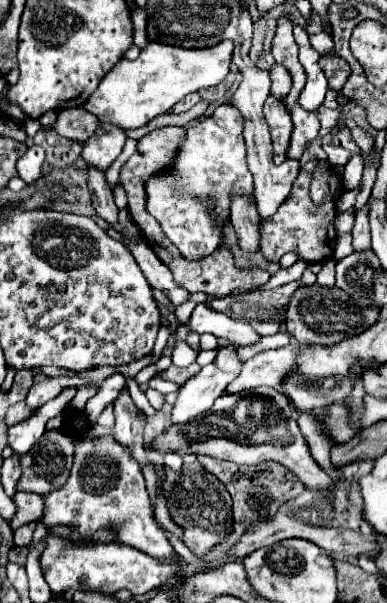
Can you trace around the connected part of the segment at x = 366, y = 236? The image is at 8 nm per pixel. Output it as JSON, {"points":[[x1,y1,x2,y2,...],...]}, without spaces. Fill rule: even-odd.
{"points":[[362,206,356,214,356,224,352,230,352,238,354,238,354,250,366,250,370,248,370,222,368,222,368,206]]}

